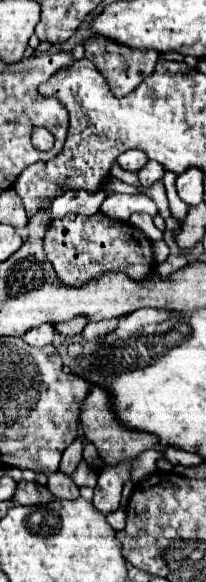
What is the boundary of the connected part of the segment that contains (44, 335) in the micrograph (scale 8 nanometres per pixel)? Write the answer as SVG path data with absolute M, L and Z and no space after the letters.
M40 325L38 329L32 329L28 335L24 335L22 339L34 347L44 347L44 345L50 345L54 341L54 333L56 331L52 325Z

